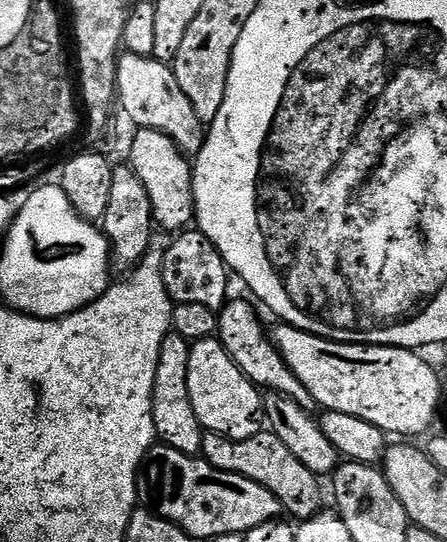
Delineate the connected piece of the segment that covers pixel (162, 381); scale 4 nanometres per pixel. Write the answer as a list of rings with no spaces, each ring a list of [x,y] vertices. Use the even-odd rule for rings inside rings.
[[[173,330],[161,342],[161,354],[157,358],[157,374],[153,378],[153,426],[156,437],[166,447],[186,456],[198,457],[203,450],[205,429],[189,402],[189,350],[191,344]]]

